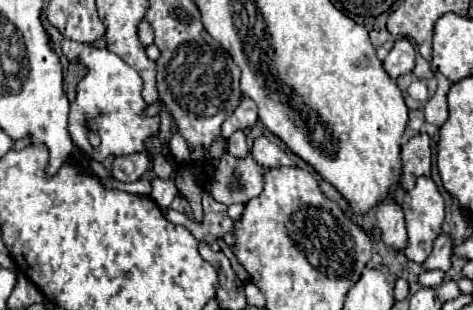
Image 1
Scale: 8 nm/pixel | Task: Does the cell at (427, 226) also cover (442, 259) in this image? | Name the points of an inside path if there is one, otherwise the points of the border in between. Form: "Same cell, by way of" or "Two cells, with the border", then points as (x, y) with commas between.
Two cells, with the border (421, 264), (428, 258), (428, 256), (432, 252), (433, 244), (436, 240), (436, 237), (438, 237), (438, 235), (442, 234), (443, 232)

